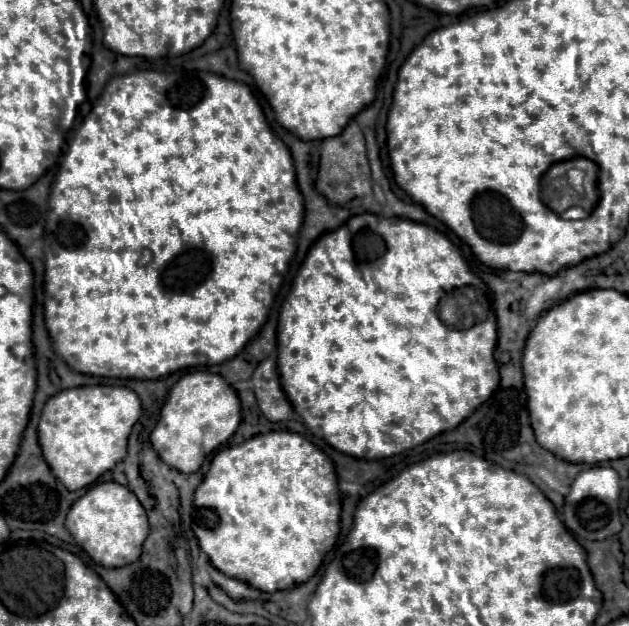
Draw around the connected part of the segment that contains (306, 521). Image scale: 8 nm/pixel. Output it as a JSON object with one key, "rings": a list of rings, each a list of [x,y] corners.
{"rings":[[[288,430],[258,434],[258,436],[252,436],[250,440],[242,442],[242,444],[238,444],[238,446],[228,446],[228,448],[220,450],[220,452],[214,456],[208,474],[204,476],[202,484],[200,484],[200,486],[196,488],[196,492],[194,492],[192,530],[194,530],[194,534],[196,534],[198,542],[200,542],[200,548],[208,554],[212,566],[218,568],[222,574],[226,574],[226,576],[230,576],[230,578],[236,578],[236,580],[242,580],[242,582],[248,582],[248,584],[250,584],[250,580],[252,580],[252,586],[256,586],[256,588],[262,590],[262,592],[288,590],[288,588],[294,588],[294,586],[306,582],[308,578],[312,578],[312,576],[316,574],[318,566],[322,564],[324,556],[328,554],[328,550],[339,540],[342,503],[346,497],[348,496],[341,496],[340,490],[338,490],[338,478],[336,478],[334,464],[332,464],[310,440],[306,440],[304,436],[300,436],[300,434],[296,434],[296,432],[288,432]]]}

